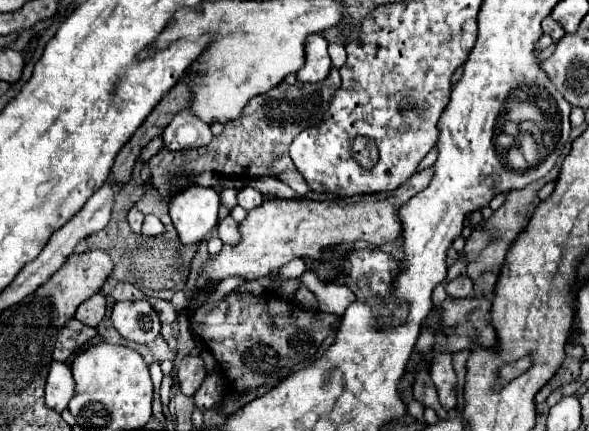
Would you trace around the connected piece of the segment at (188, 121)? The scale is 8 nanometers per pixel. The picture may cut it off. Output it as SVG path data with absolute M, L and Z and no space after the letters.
M183 109L165 127L161 139L163 139L165 149L183 151L189 147L207 145L213 139L213 135L211 135L211 127L207 123L203 123L199 117L193 117L187 109Z

